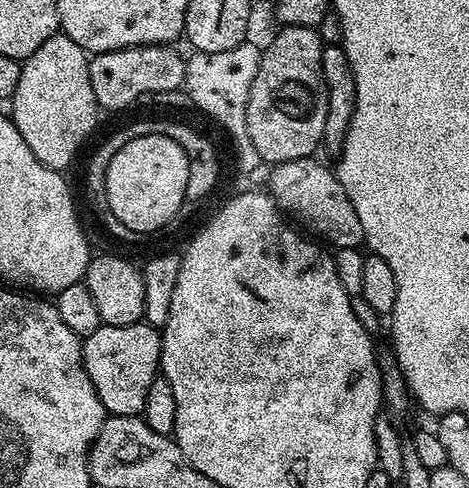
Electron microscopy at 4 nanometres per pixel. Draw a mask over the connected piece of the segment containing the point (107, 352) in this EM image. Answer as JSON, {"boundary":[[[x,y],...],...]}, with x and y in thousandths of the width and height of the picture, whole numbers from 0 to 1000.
{"boundary":[[[311,658],[267,664],[264,668],[224,668],[213,664],[207,680],[175,695],[177,744],[181,762],[215,820],[222,842],[237,852],[303,850],[309,811],[318,811],[318,787],[341,764],[343,684]]]}

